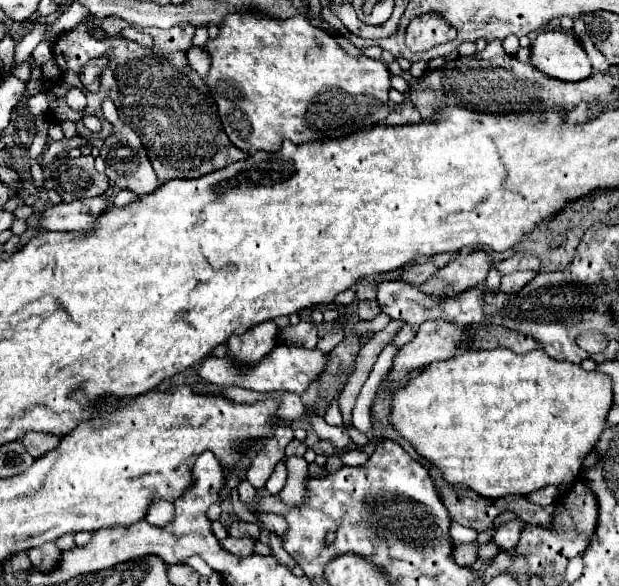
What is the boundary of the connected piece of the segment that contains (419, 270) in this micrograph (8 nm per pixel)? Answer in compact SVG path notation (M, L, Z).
M428 258L426 262L416 262L410 268L406 268L404 274L402 274L402 280L404 282L410 282L414 286L420 286L426 280L430 280L436 272L438 272L438 266L432 264L432 258Z

